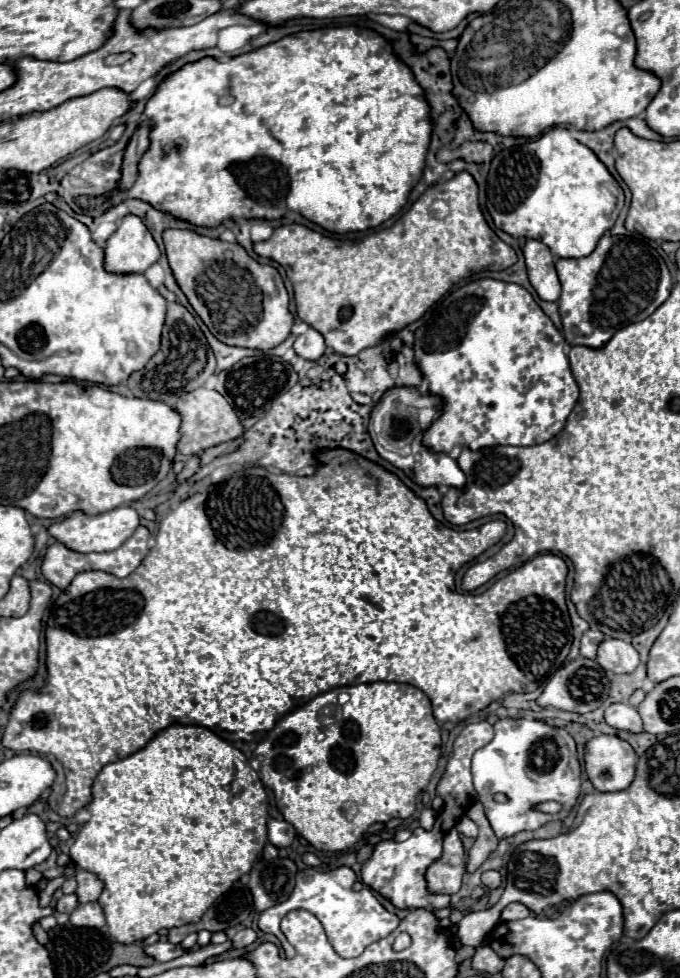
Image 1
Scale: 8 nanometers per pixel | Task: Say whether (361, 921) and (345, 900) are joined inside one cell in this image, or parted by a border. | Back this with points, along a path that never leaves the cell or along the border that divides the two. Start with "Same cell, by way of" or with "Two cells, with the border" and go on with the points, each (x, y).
Same cell, by way of (349, 913)

